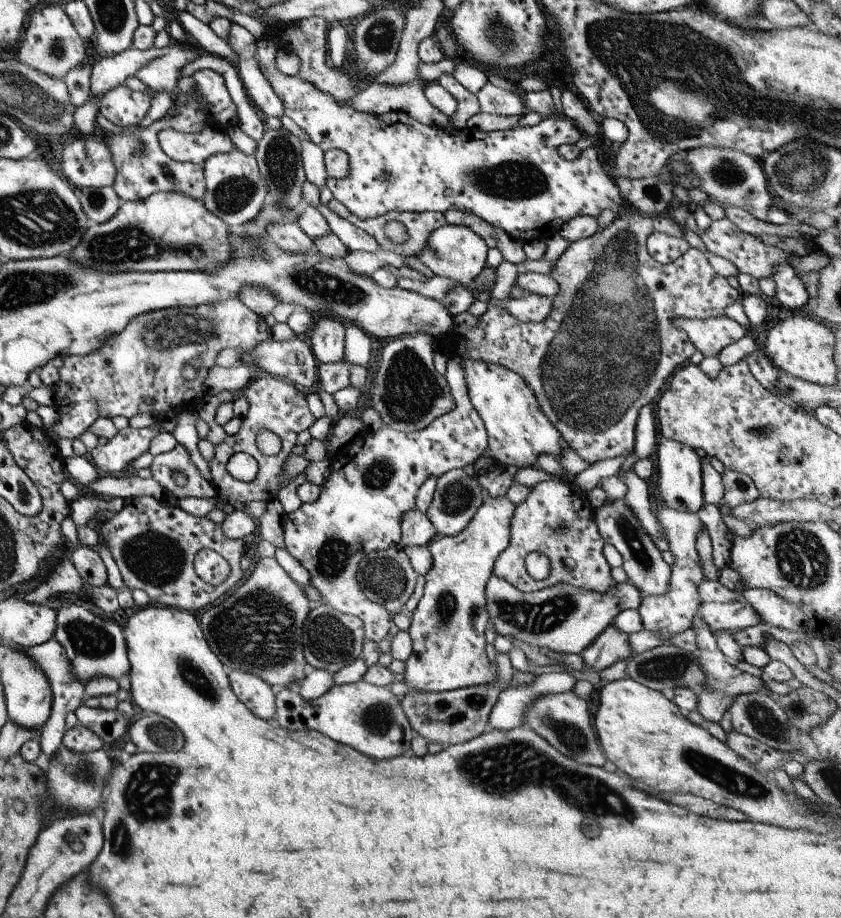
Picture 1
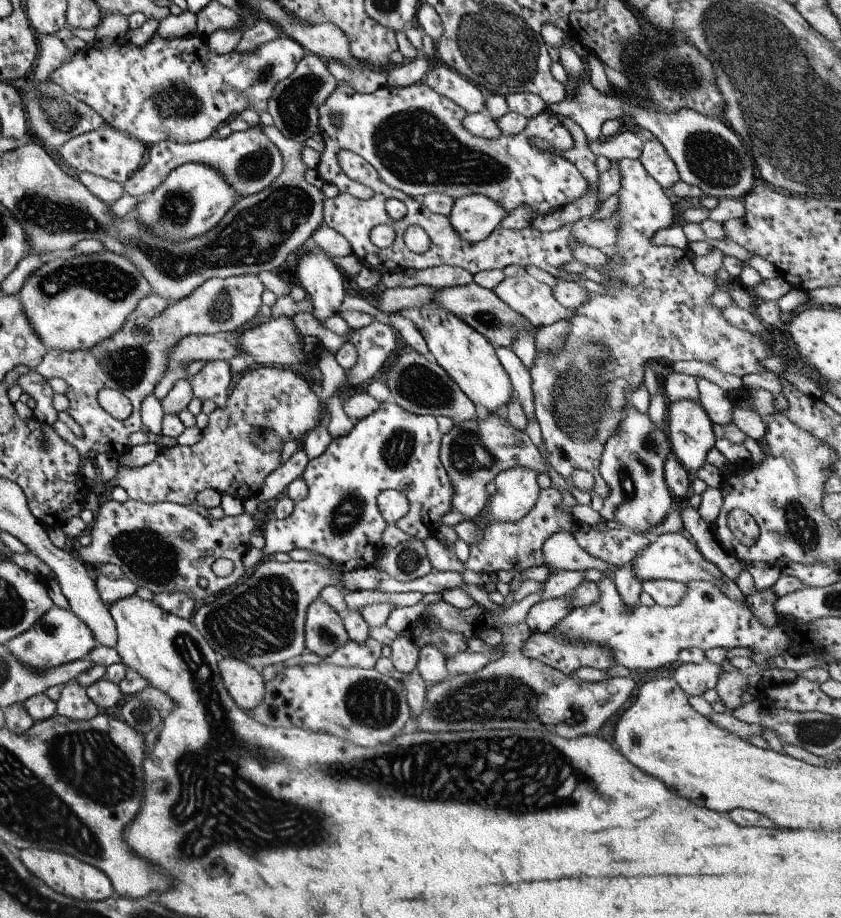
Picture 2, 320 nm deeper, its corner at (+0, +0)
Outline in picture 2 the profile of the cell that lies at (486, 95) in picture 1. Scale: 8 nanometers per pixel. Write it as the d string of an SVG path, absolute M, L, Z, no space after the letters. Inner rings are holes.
M440 63L431 64L422 82L439 96L449 98L466 114L485 112L485 93Z

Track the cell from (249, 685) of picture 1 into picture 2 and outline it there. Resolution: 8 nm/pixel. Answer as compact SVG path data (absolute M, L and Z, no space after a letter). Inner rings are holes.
M223 658L218 670L229 697L235 705L247 712L264 699L264 683L251 666L235 658Z

